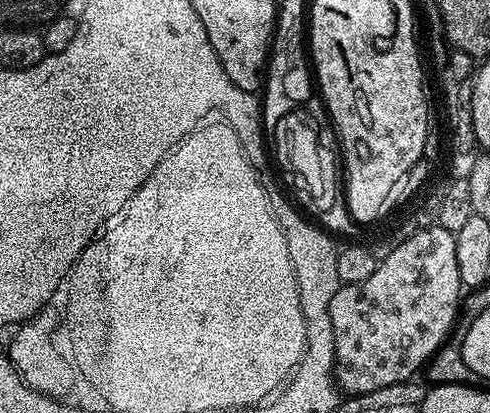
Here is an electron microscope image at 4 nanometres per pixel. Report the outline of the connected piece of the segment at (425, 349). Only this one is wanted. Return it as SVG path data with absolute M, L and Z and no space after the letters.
M440 225L428 227L426 230L418 230L412 237L396 248L387 259L379 261L378 267L368 280L363 283L348 283L339 285L336 296L332 296L330 305L330 319L334 329L334 376L343 391L350 394L374 394L377 390L386 390L389 386L398 386L406 382L414 373L421 371L429 363L442 343L445 342L447 334L454 329L454 323L458 320L460 303L464 297L464 287L460 280L460 268L456 265L456 240L455 233L446 231Z

